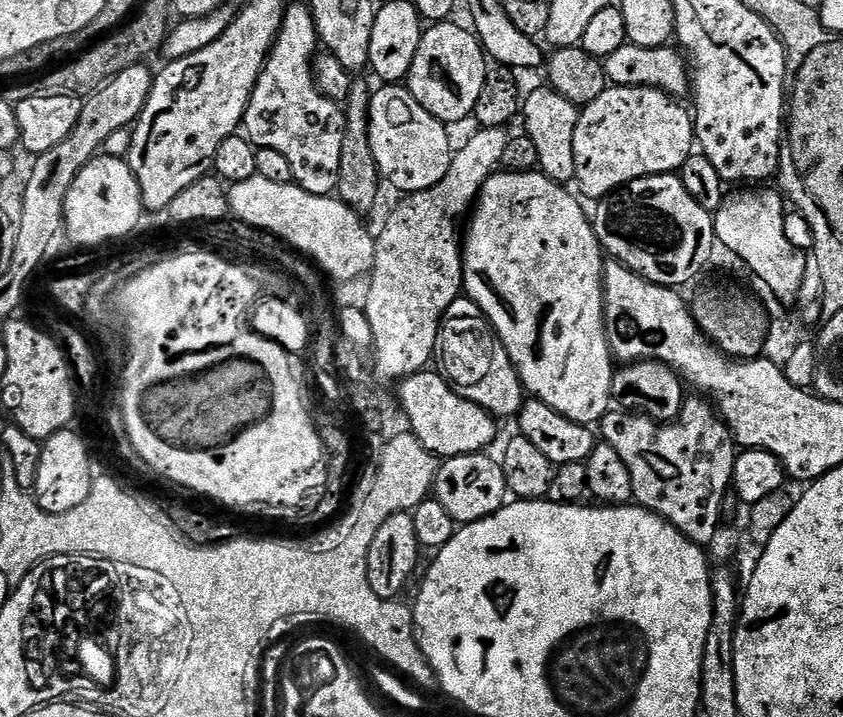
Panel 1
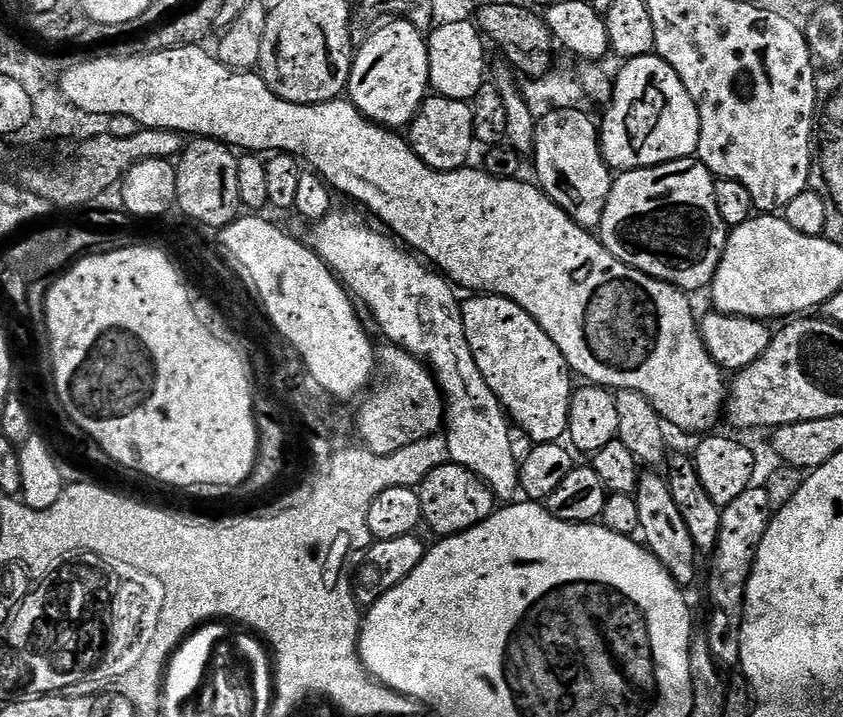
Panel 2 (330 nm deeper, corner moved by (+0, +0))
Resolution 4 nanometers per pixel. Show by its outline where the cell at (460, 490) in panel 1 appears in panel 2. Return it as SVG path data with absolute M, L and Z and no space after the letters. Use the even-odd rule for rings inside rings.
M447 463L438 466L425 480L418 485L422 502L423 523L429 524L437 537L456 536L460 532L478 526L487 516L492 515L498 501L492 495L488 485L478 479L468 468L461 464Z

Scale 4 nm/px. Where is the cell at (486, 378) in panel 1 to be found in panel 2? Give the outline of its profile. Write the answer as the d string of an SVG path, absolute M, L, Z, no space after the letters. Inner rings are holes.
M472 294L462 304L462 326L466 326L466 342L470 342L470 354L474 354L474 362L478 362L478 370L482 370L482 378L486 378L486 386L494 390L501 406L511 423L521 428L532 444L555 444L565 439L570 418L570 406L574 391L573 373L566 358L562 358L562 350L554 346L550 334L522 310L514 301L506 296L491 294Z

